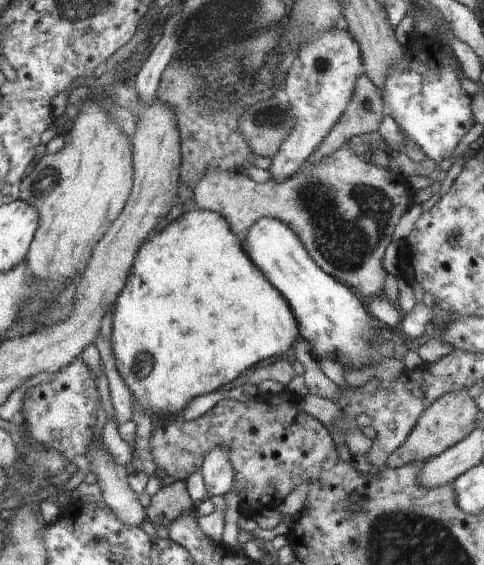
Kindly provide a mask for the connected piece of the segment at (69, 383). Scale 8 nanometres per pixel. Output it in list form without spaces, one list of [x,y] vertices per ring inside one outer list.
[[[79,356],[69,366],[57,372],[51,382],[29,386],[23,397],[21,411],[32,438],[41,442],[45,448],[55,448],[67,460],[74,461],[75,456],[86,454],[95,440],[93,430],[99,399],[95,375]]]

